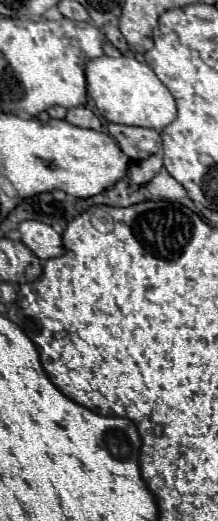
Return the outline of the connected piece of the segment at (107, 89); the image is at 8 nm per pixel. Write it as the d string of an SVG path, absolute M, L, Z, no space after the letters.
M97 57L85 63L87 93L93 97L99 115L111 123L163 129L177 117L177 107L169 89L159 81L153 69L135 57Z

